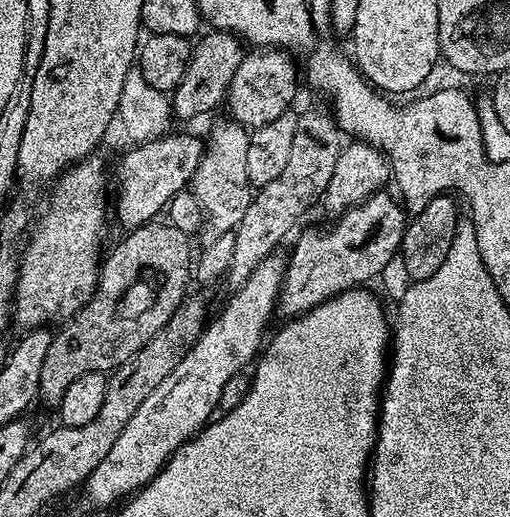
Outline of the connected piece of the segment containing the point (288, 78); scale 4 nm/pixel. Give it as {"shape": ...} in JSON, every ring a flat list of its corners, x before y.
{"shape":[[257,47,246,52,225,98,230,118,244,128,256,129,288,112,297,93,297,69,292,59,288,52,278,47]]}

